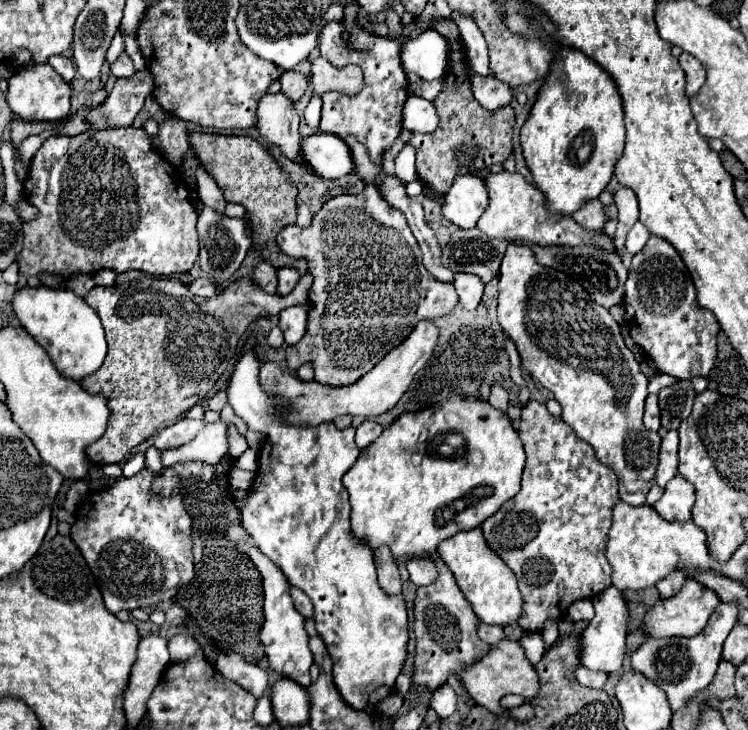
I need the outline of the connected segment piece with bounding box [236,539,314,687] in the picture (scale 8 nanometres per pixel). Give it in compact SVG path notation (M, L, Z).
M240 539L236 541L240 553L248 555L250 561L258 567L260 575L262 575L262 587L264 587L264 625L260 631L260 641L264 643L266 649L266 657L270 661L270 669L308 687L310 685L310 665L314 663L314 655L310 651L310 637L304 629L304 617L296 611L294 601L290 597L290 583L284 577L282 569L272 563L264 553L260 553L260 549L256 545L250 543L250 539Z

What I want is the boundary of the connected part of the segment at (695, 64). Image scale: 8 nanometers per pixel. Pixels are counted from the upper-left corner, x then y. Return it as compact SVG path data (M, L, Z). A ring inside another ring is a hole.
M682 53L680 55L680 67L686 73L686 81L688 81L688 97L696 95L698 89L704 85L706 81L706 69L700 65L700 61L696 57L692 57L690 53Z

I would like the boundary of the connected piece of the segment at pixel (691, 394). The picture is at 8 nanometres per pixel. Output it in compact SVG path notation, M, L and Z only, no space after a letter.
M678 379L674 385L662 387L658 393L660 413L662 413L662 427L664 429L678 429L684 419L688 419L692 405L696 399L696 391L690 379Z

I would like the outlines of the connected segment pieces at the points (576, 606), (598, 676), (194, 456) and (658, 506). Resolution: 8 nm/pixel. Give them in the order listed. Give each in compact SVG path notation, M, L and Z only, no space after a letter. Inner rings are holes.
M590 599L574 601L574 603L568 607L568 617L570 617L572 621L592 621L592 617L594 617L592 601L590 601Z
M580 667L576 671L576 679L586 687L598 687L598 689L602 689L608 683L608 675L606 673L596 673L596 671L588 669L588 667Z
M214 421L208 423L194 441L190 441L186 447L162 451L162 463L164 467L172 467L178 463L186 461L202 461L208 465L220 463L220 459L226 455L228 445L226 445L226 423L224 421Z
M676 475L664 489L664 495L654 503L654 509L666 521L688 521L694 507L694 489L692 485Z

